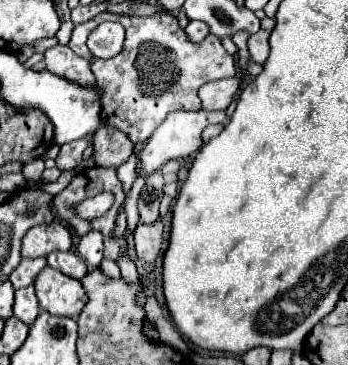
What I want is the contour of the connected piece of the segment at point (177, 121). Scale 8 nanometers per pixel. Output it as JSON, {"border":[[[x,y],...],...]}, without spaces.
{"border":[[[197,110],[197,112],[171,112],[163,124],[149,136],[145,148],[139,152],[139,166],[145,174],[151,174],[155,170],[159,170],[165,162],[169,160],[177,160],[177,158],[187,158],[191,154],[195,154],[201,148],[201,130],[209,124],[219,124],[225,122],[225,112],[205,112],[205,110]]]}

